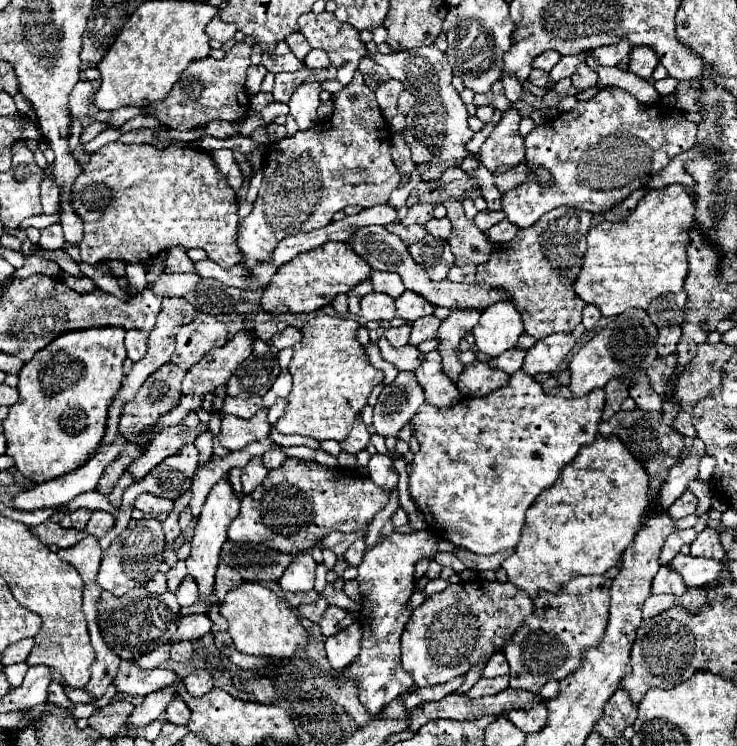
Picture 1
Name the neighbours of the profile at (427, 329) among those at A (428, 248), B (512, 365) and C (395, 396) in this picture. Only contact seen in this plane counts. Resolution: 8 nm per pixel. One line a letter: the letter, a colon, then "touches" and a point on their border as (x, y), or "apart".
A: apart
B: apart
C: apart

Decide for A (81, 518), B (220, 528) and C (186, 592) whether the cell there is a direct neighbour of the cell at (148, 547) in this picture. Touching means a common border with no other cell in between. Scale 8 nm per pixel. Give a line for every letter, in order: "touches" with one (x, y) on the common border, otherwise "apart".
A: apart
B: apart
C: apart

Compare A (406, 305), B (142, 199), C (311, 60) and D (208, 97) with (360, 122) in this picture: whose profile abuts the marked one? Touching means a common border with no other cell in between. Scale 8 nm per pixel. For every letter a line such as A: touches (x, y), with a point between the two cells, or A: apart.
A: apart
B: touches (236, 241)
C: apart
D: apart

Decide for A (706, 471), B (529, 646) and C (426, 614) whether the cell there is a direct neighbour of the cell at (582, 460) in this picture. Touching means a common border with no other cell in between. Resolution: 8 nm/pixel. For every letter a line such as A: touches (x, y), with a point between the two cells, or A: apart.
A: apart
B: touches (567, 584)
C: touches (520, 589)

